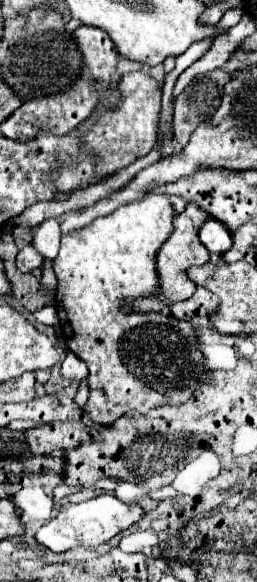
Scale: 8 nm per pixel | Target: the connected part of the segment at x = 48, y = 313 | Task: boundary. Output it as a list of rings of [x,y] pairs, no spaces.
[[[50,305],[50,307],[42,307],[42,309],[34,311],[34,319],[40,321],[40,323],[44,323],[44,325],[52,325],[52,327],[56,327],[56,325],[60,323],[54,305]]]

